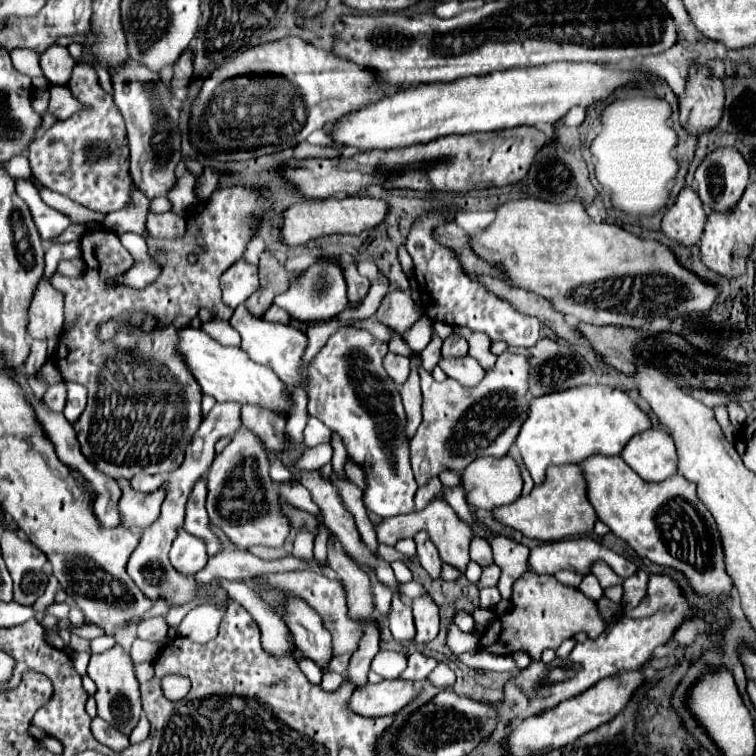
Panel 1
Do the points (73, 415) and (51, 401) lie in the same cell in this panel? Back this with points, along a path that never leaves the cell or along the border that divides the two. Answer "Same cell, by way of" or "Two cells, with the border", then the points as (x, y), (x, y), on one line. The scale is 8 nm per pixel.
Two cells, with the border (63, 412), (67, 400), (66, 381)

